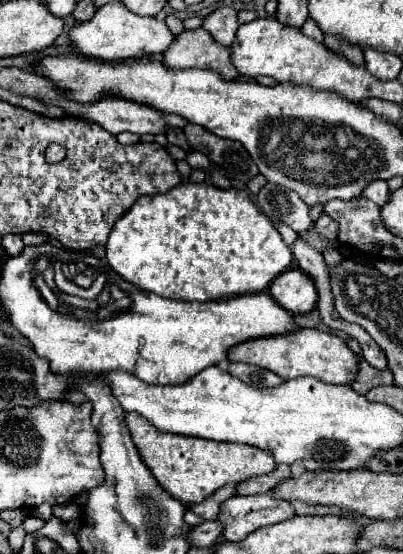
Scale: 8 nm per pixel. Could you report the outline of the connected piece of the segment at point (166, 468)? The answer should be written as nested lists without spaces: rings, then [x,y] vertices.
[[[134,412],[126,414],[124,424],[130,430],[130,436],[140,452],[142,462],[148,466],[158,484],[162,484],[162,488],[170,492],[170,496],[184,504],[202,502],[224,484],[242,482],[252,476],[268,474],[276,466],[270,452],[262,452],[260,448],[246,444],[218,444],[212,440],[198,440],[190,436],[158,432],[150,422],[146,422],[146,418]]]

